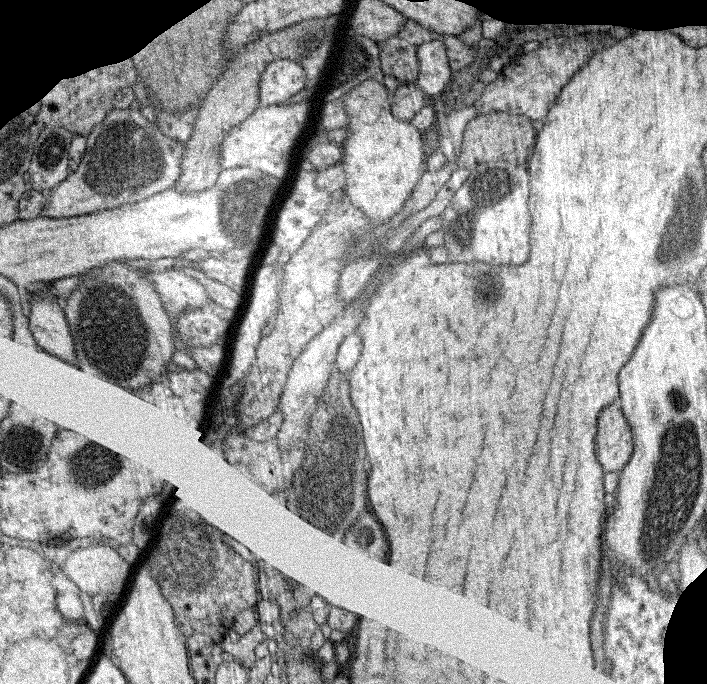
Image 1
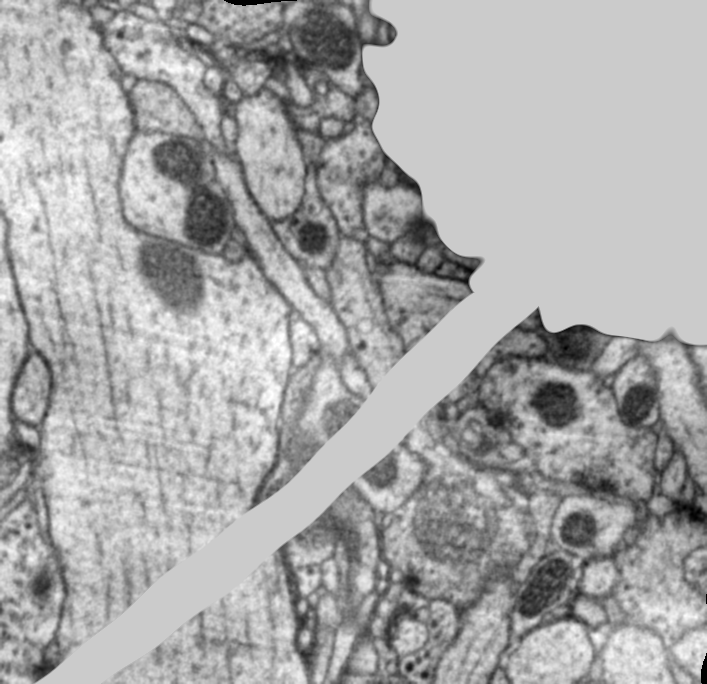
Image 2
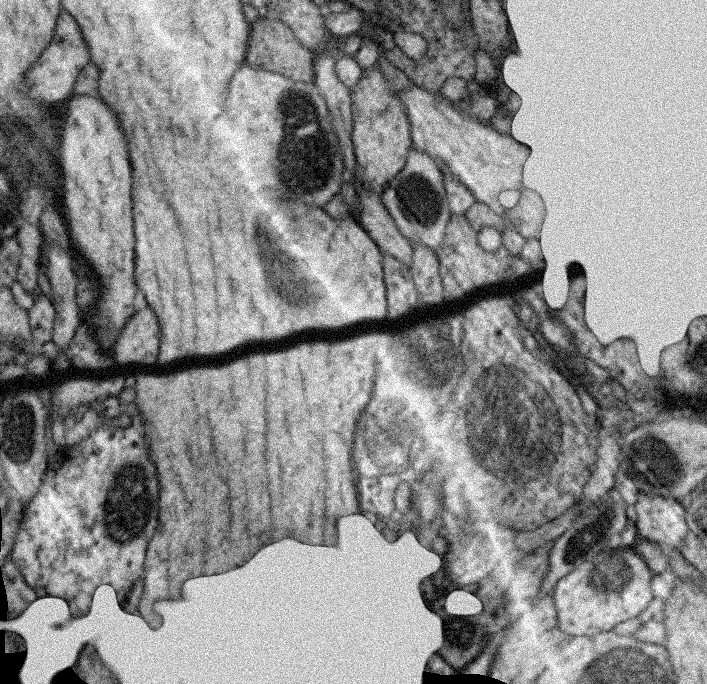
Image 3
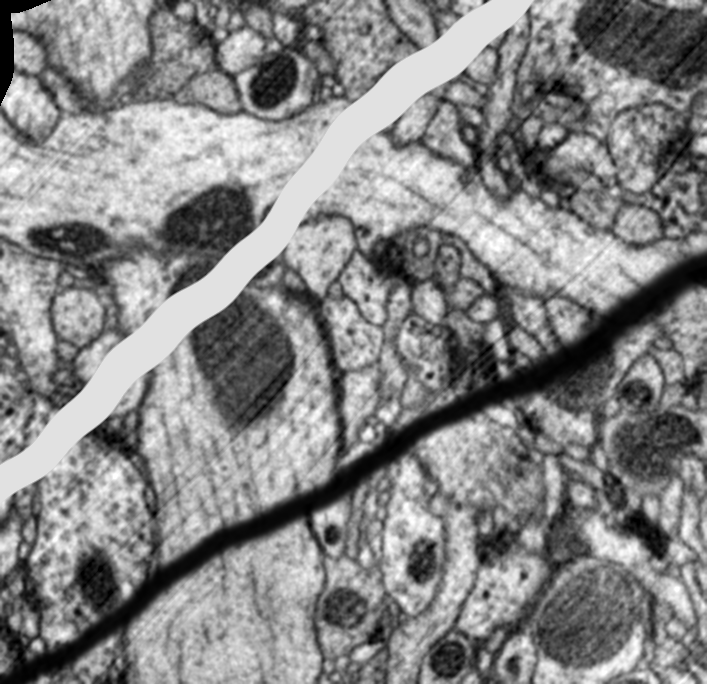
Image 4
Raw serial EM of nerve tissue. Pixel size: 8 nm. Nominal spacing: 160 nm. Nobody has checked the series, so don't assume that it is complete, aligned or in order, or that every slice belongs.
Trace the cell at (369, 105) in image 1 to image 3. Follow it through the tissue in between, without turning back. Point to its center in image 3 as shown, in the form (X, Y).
(382, 140)

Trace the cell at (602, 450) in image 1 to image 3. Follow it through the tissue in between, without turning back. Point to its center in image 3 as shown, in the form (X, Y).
(136, 354)

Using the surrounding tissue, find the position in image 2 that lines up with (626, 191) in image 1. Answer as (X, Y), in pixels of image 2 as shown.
(29, 146)

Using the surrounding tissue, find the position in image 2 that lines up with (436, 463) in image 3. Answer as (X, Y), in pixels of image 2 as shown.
(368, 545)

